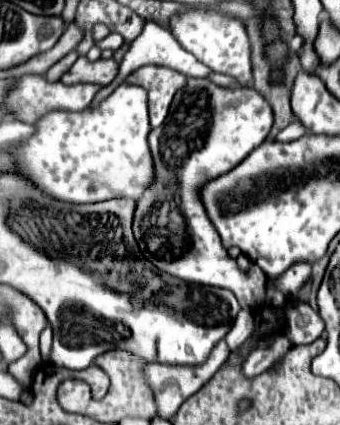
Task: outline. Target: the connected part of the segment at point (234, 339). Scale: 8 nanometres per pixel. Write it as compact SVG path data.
M240 311L230 333L226 335L226 343L232 351L236 351L248 337L252 337L252 331L254 331L254 319L252 319L252 313L250 311Z

